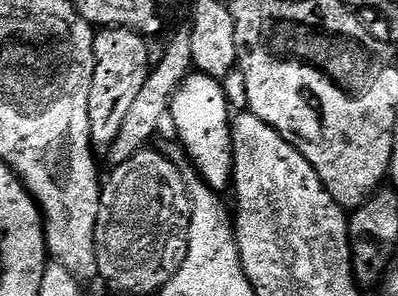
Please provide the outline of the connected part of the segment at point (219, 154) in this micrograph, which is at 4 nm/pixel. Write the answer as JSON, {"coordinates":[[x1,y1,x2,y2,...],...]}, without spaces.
{"coordinates":[[192,73,192,76,180,87,180,92,175,92,174,106,171,108,172,118,176,126,176,134,179,141,184,142,190,158,196,162,200,175,209,183,211,190,216,193,224,193,229,190,232,183,232,129,230,126,230,114,228,115,228,95,223,91,221,84,209,75]]}

